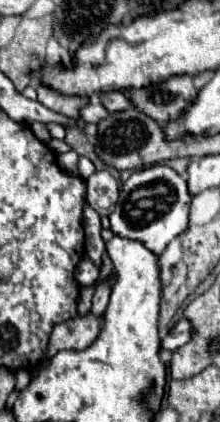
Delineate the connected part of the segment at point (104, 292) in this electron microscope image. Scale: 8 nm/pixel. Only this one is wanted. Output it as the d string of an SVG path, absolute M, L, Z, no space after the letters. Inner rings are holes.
M103 278L103 280L97 282L97 286L95 286L91 312L95 312L95 314L101 316L101 314L105 312L107 304L109 304L109 296L111 296L111 282L109 282L109 278Z

